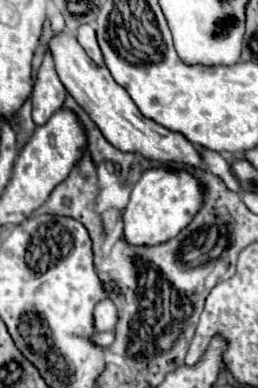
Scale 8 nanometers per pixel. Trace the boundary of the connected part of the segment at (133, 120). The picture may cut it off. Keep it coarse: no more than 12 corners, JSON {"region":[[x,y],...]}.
{"region":[[67,33],[51,51],[61,83],[113,147],[147,161],[203,159],[143,117]]}

